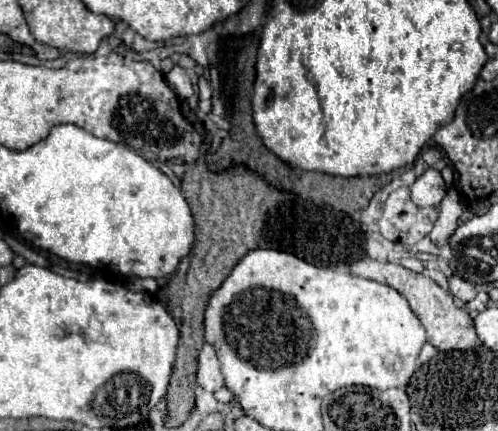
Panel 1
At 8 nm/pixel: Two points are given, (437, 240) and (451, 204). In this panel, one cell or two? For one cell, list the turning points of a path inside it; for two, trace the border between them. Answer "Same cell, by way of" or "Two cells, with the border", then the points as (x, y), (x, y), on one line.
Same cell, by way of (445, 222)

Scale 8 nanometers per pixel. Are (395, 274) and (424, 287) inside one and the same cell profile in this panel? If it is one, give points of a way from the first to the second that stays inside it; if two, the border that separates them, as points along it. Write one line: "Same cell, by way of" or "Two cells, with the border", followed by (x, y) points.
Same cell, by way of (411, 277)

